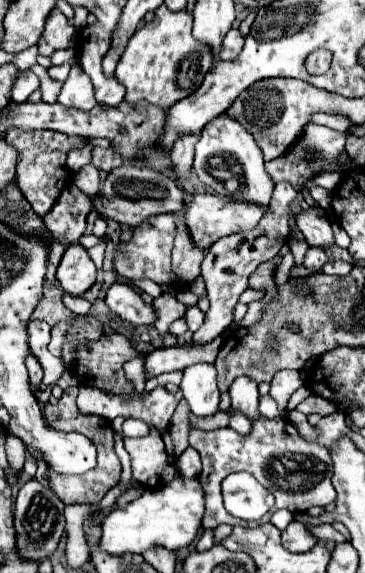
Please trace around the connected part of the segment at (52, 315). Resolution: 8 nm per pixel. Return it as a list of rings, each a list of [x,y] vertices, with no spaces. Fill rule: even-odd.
[[[51,243],[51,253],[49,253],[49,265],[47,265],[47,275],[45,275],[45,287],[43,287],[43,299],[37,305],[35,313],[31,315],[31,319],[45,319],[49,325],[55,325],[63,319],[73,319],[77,315],[73,315],[71,311],[65,309],[61,295],[63,295],[63,287],[59,285],[55,271],[57,265],[61,261],[61,255],[65,251],[65,245],[61,243]]]

